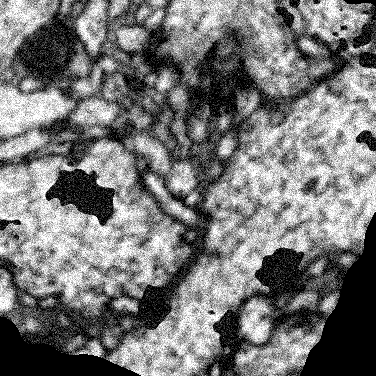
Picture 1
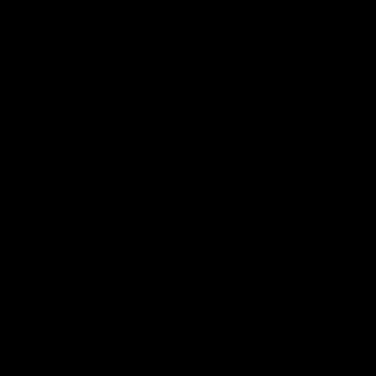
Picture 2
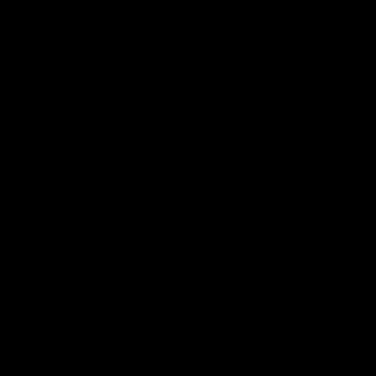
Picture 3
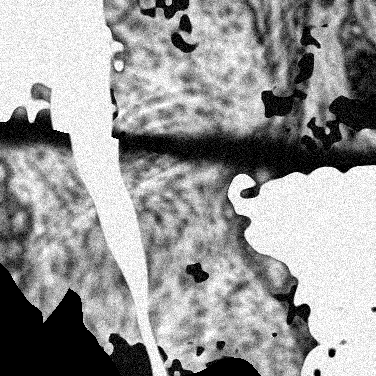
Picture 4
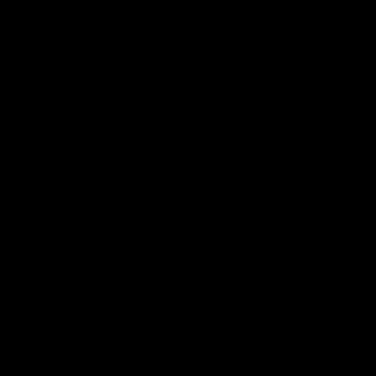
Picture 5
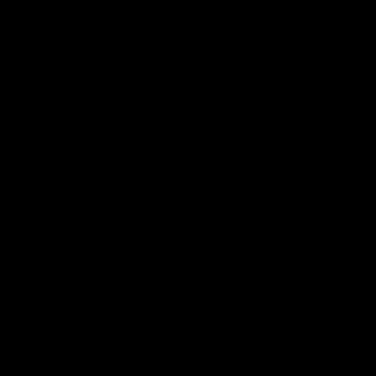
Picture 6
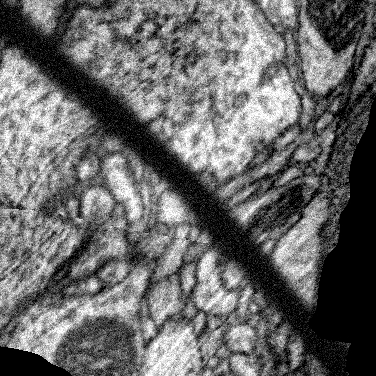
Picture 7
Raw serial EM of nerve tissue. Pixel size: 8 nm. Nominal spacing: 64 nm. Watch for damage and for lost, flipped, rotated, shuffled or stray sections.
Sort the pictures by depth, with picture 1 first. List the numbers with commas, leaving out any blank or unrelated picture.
1, 4, 7

